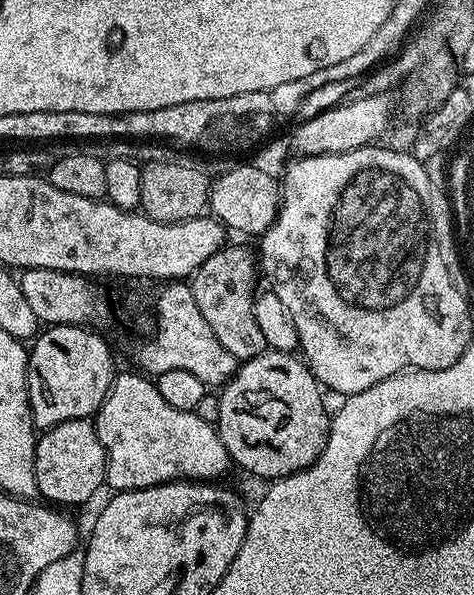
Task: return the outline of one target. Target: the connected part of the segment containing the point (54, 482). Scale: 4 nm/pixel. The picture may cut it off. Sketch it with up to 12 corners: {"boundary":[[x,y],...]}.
{"boundary":[[91,419],[36,438],[35,480],[48,504],[87,503],[107,450]]}

